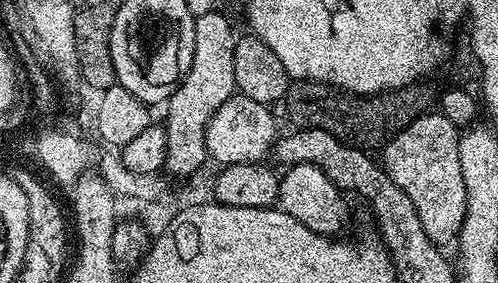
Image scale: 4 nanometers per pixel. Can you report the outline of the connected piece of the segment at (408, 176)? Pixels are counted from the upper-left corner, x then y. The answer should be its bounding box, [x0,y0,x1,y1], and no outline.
[381,113,465,245]

